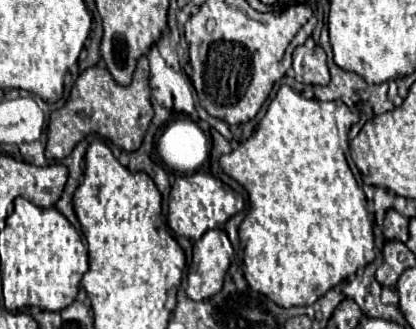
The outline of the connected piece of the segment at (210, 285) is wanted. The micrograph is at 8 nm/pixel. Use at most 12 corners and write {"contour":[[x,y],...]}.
{"contour":[[221,229],[193,244],[187,296],[215,296],[234,255]]}

